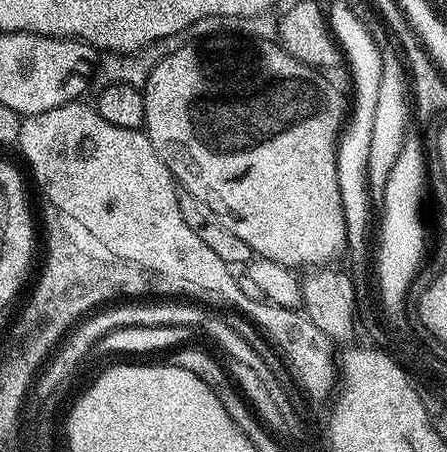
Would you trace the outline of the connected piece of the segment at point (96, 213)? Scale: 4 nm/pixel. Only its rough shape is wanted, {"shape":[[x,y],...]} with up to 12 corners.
{"shape":[[81,100],[22,117],[53,208],[112,255],[243,314],[142,129]]}

